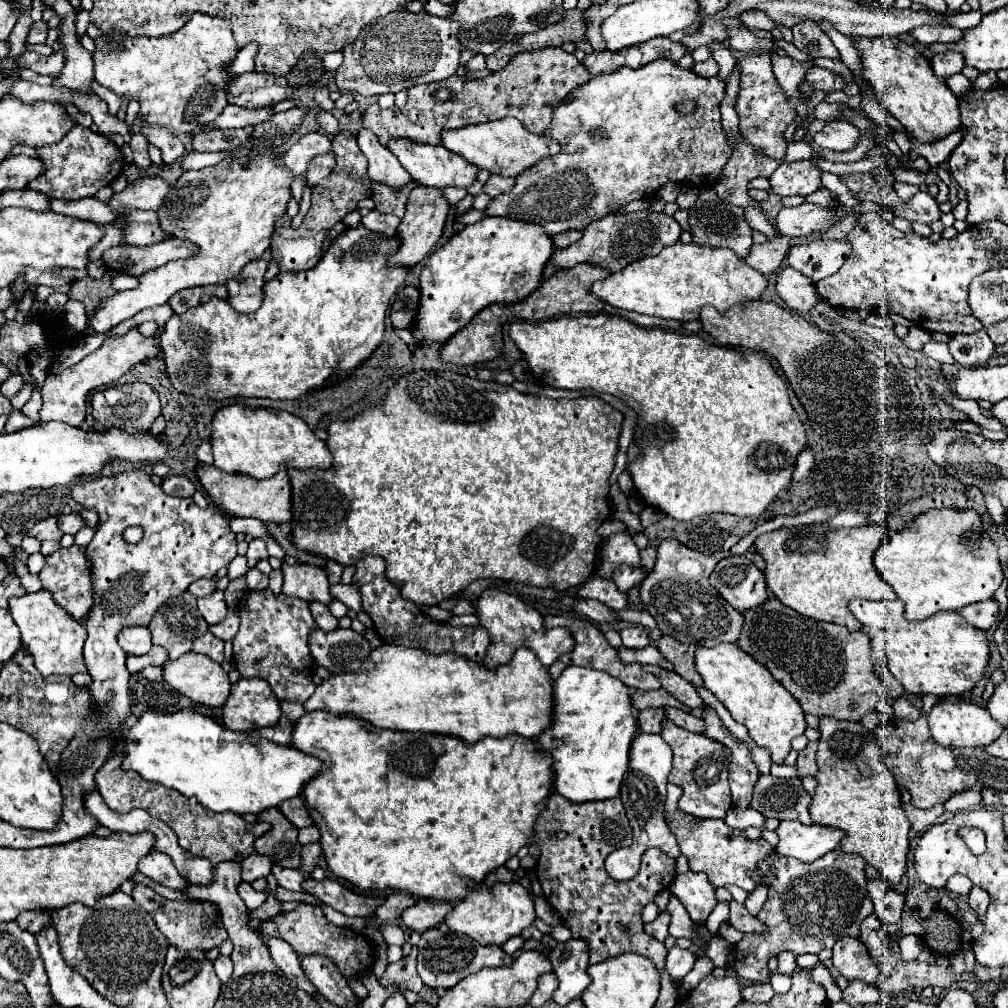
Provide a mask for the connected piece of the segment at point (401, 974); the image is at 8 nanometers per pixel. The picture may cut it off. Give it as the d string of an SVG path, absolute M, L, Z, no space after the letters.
M413 949L409 957L403 957L401 961L387 965L387 971L381 977L381 985L391 985L391 983L395 983L399 991L411 989L419 993L423 989L423 981L419 979L417 973L417 949Z

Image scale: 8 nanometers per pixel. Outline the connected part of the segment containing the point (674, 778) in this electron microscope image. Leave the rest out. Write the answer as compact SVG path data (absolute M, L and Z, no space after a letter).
M669 719L661 723L661 729L663 729L661 737L673 749L673 769L669 773L669 783L675 783L683 789L683 797L679 799L679 809L699 819L723 819L727 809L731 807L731 791L727 783L729 749L705 735L691 733L671 723Z

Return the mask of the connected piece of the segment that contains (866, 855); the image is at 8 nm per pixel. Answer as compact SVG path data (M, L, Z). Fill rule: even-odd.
M819 717L819 749L817 749L817 787L813 793L813 801L809 807L809 815L813 823L837 827L841 831L847 831L847 837L841 843L841 849L845 853L855 853L865 859L865 863L875 865L883 879L889 881L889 885L897 885L905 873L907 863L907 851L909 851L909 831L911 823L907 823L905 811L901 807L901 793L895 785L895 779L891 771L881 761L881 751L877 743L875 731L869 731L863 727L863 723L851 723L851 721L839 721L831 717Z

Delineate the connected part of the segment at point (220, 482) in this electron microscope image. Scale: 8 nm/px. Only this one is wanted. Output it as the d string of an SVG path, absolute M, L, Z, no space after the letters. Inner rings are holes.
M199 463L197 477L211 501L231 517L255 517L263 523L291 521L291 485L287 471L279 471L271 479L247 479L247 475L227 475L215 465Z

